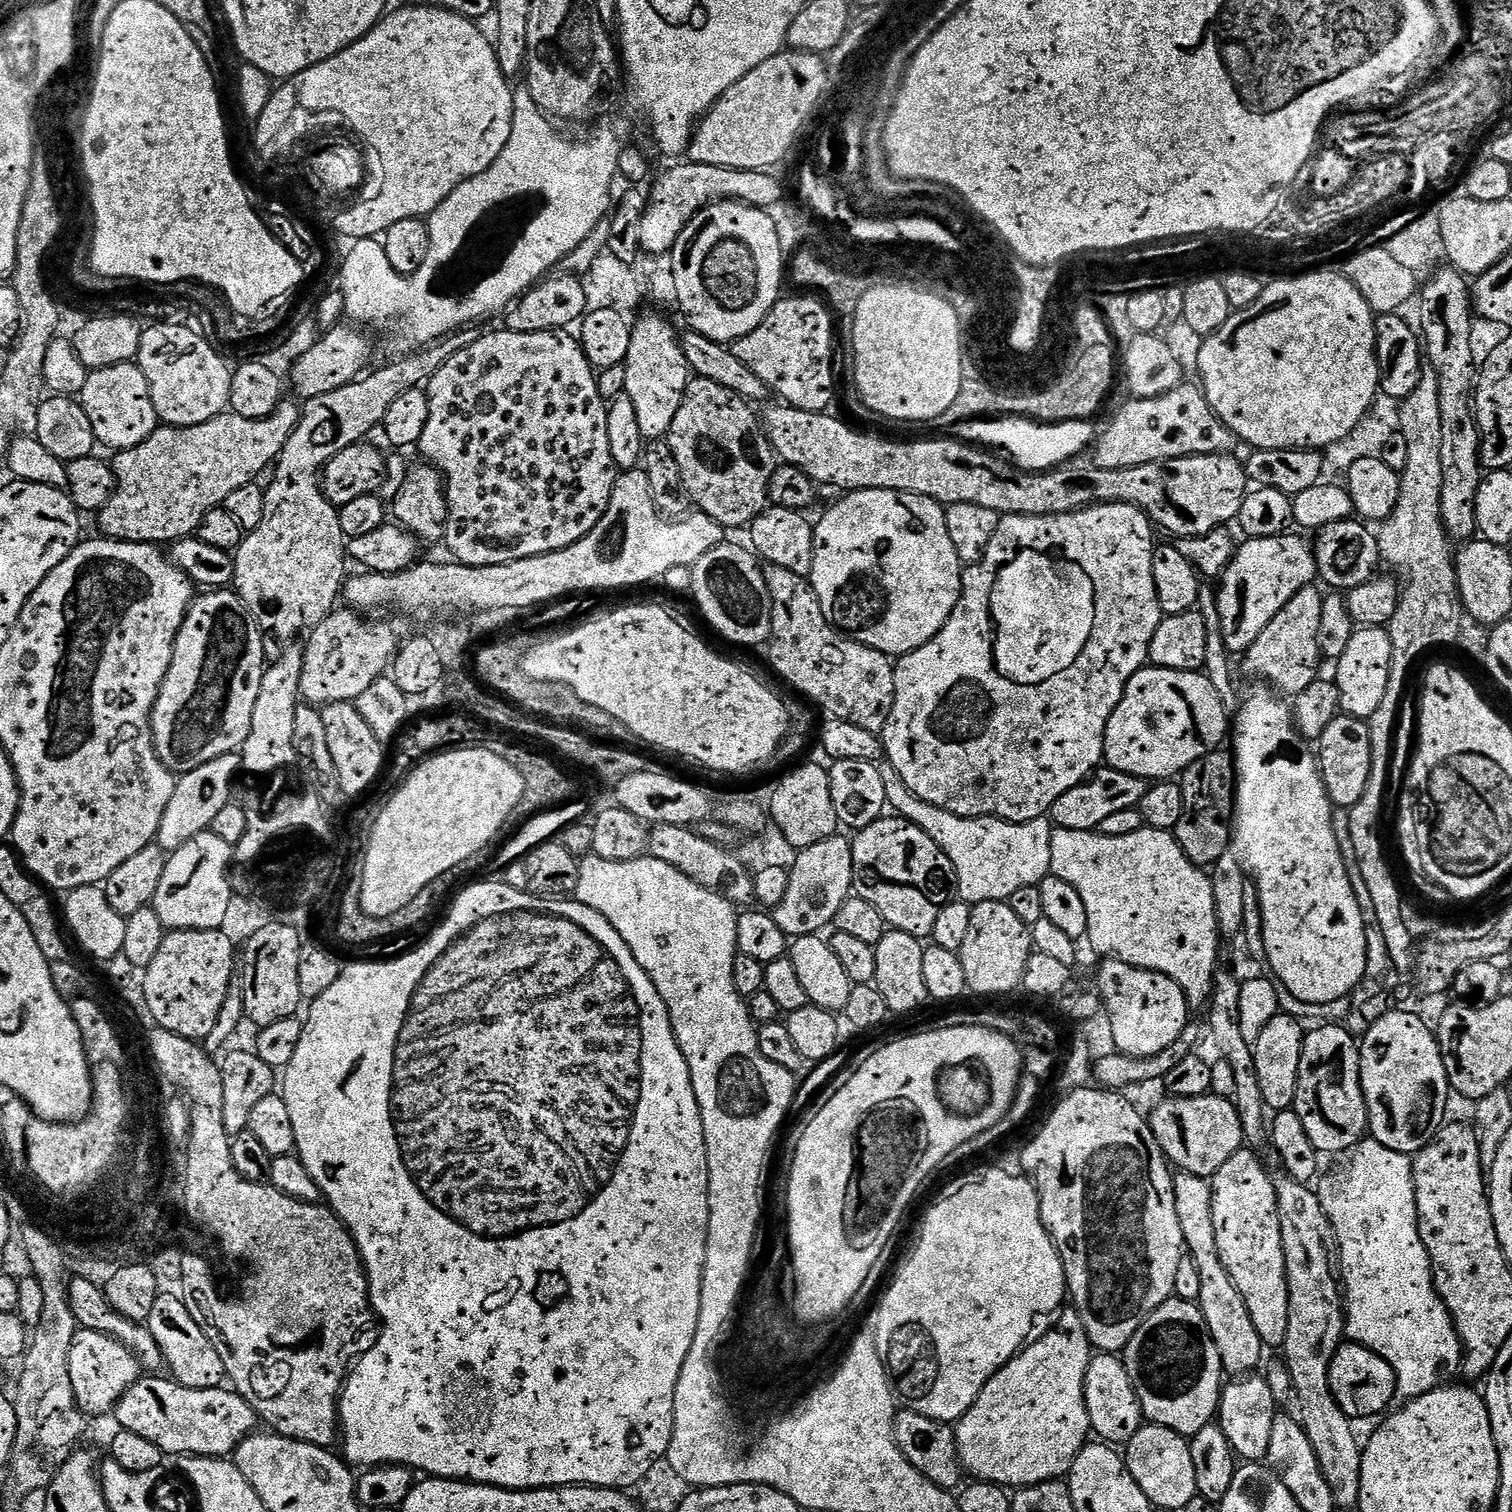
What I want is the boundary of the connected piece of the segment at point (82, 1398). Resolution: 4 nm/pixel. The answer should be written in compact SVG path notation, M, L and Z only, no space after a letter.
M85 1328L74 1334L74 1342L70 1346L70 1386L74 1386L76 1404L85 1417L111 1413L128 1388L141 1376L142 1369L136 1355L112 1336Z

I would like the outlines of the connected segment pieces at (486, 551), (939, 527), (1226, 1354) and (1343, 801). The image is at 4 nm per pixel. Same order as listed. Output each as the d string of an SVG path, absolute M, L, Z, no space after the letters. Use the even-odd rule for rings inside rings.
M571 331L555 332L488 332L477 335L475 342L466 346L466 350L458 350L450 362L446 362L432 375L426 385L430 418L426 418L426 430L422 430L422 438L418 445L423 459L437 468L444 477L444 495L448 498L448 521L444 531L443 543L452 551L451 559L457 564L474 566L498 566L509 564L522 558L534 558L542 554L550 554L586 538L594 526L606 514L606 506L610 506L610 494L614 490L614 482L618 469L610 454L610 434L608 433L609 405L599 393L597 373L586 354L580 349L580 341Z
M862 490L861 492L849 492L841 497L841 500L814 524L816 533L814 534L814 562L810 583L822 606L822 614L832 627L839 628L841 632L851 636L859 644L878 650L890 658L905 656L907 652L918 650L923 644L930 642L930 638L934 638L934 634L938 634L938 630L946 626L954 606L960 601L962 565L958 558L958 550L954 550L954 542L950 542L950 530L946 530L945 505L925 496L898 490Z
M1177 1171L1174 1176L1174 1198L1178 1206L1178 1222L1182 1226L1182 1238L1190 1263L1198 1270L1202 1278L1202 1290L1198 1301L1202 1314L1210 1326L1210 1334L1218 1346L1218 1354L1222 1358L1225 1369L1232 1374L1252 1374L1257 1371L1260 1359L1266 1355L1264 1343L1258 1338L1258 1330L1254 1330L1254 1322L1250 1322L1250 1310L1246 1310L1246 1302L1242 1294L1234 1286L1226 1266L1222 1266L1218 1254L1218 1237L1214 1234L1214 1206L1212 1205L1212 1186L1205 1177L1195 1176L1189 1172Z
M1343 714L1336 716L1318 741L1320 774L1328 791L1328 797L1337 809L1351 810L1366 794L1366 786L1372 773L1372 730L1369 721Z

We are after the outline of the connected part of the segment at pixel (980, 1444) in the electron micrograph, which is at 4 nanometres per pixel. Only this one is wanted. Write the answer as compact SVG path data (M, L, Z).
M1073 1322L1061 1332L1048 1332L1041 1340L1035 1340L986 1382L974 1406L966 1410L961 1420L955 1421L956 1445L963 1471L977 1481L1019 1490L1030 1484L1061 1479L1070 1471L1074 1458L1089 1439L1084 1383L1094 1349L1088 1335L1079 1323Z

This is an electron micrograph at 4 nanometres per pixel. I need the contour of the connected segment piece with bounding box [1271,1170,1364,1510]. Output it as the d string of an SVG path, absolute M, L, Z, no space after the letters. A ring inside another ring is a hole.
M1286 1170L1271 1173L1274 1194L1278 1202L1278 1218L1282 1230L1282 1250L1288 1279L1288 1305L1290 1318L1286 1326L1286 1342L1282 1349L1284 1360L1288 1363L1288 1376L1292 1379L1292 1388L1296 1391L1296 1400L1300 1403L1299 1419L1304 1425L1310 1444L1318 1454L1318 1464L1326 1474L1330 1492L1334 1494L1337 1509L1359 1509L1362 1494L1362 1440L1356 1437L1353 1421L1340 1409L1334 1394L1330 1390L1330 1362L1337 1348L1345 1339L1344 1322L1346 1319L1346 1301L1340 1278L1340 1248L1336 1244L1336 1235L1332 1229L1326 1210L1322 1210L1319 1195L1309 1185L1298 1182Z

